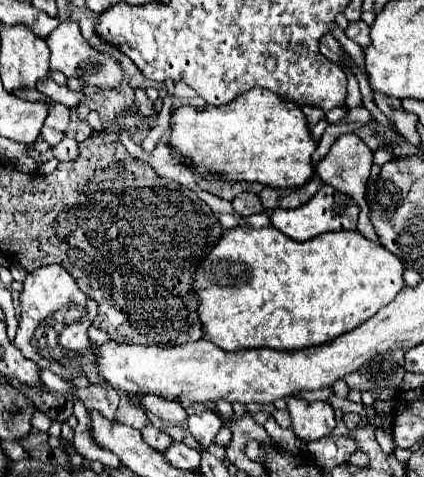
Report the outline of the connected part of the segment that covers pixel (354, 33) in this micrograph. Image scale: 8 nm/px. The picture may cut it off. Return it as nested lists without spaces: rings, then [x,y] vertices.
[[[363,21],[349,23],[349,27],[347,27],[345,33],[347,33],[347,37],[353,39],[357,45],[361,45],[361,47],[369,47],[371,37],[369,37],[369,25],[367,25],[367,23],[363,23]]]

